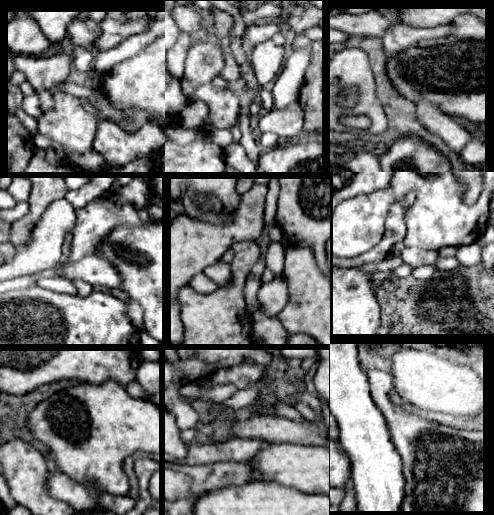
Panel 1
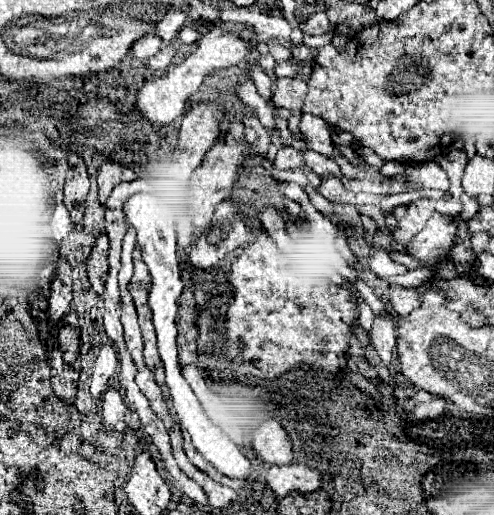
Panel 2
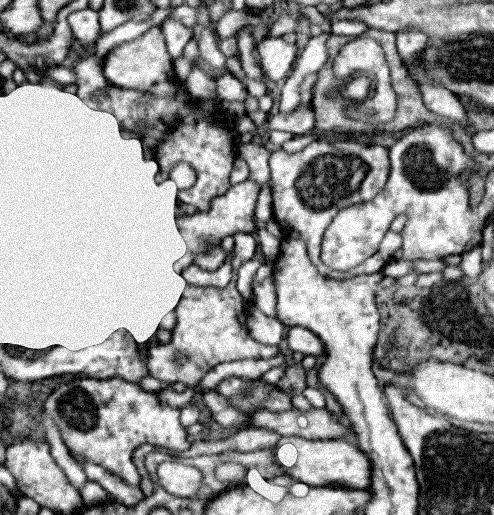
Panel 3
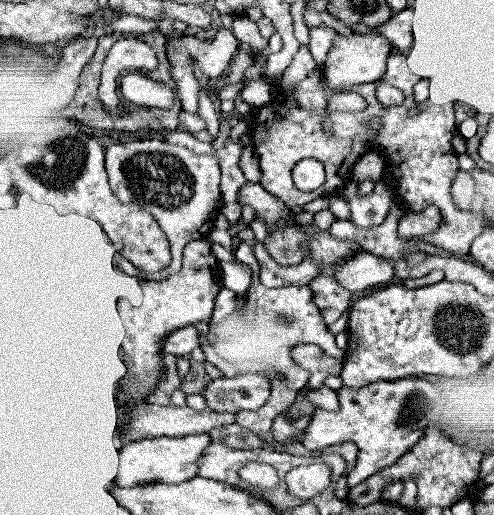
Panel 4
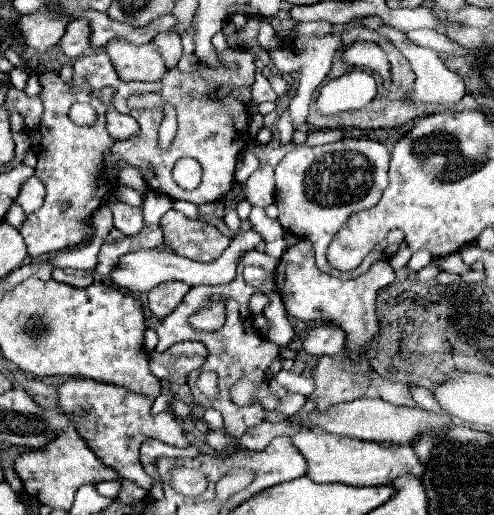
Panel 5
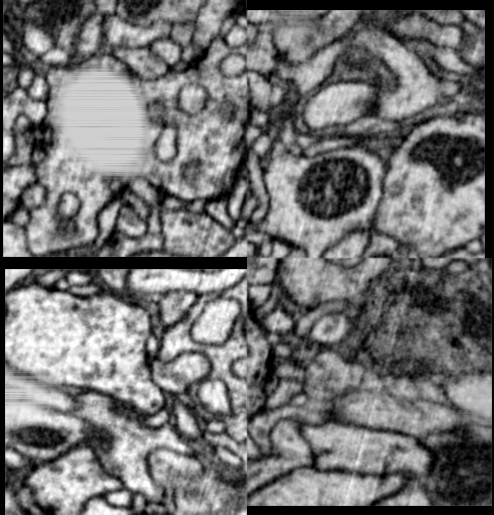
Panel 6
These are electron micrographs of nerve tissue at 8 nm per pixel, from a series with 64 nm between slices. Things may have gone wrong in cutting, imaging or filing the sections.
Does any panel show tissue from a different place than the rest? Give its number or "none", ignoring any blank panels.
2

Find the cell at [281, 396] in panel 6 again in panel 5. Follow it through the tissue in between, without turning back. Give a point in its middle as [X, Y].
[293, 403]

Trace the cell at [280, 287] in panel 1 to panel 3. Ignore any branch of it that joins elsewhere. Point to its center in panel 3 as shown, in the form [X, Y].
[265, 295]

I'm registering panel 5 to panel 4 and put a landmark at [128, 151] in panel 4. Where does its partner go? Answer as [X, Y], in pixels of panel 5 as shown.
[365, 151]

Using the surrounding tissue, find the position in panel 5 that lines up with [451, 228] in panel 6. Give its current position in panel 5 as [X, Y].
[461, 218]

